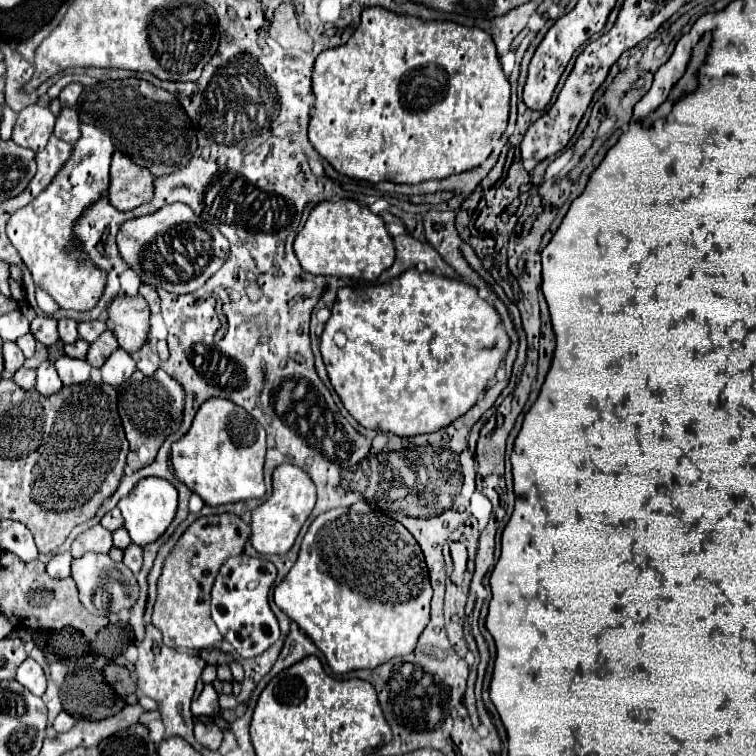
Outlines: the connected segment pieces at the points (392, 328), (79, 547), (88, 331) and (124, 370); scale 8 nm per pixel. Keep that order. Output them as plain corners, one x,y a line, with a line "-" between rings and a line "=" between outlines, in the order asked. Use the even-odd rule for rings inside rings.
415,268
403,272
393,284
341,288
321,336
323,362
349,414
369,430
397,436
429,434
463,416
485,392
489,380
503,364
509,346
511,340
501,326
499,312
477,294
477,288
-
335,332
347,336
345,348
335,346
=
101,524
89,528
87,532
79,534
71,546
71,554
73,558
83,556
85,552
99,552
99,554
107,554
113,546
113,538
111,532
105,530
=
93,320
93,322
81,322
79,324
79,338
93,342
97,340
97,336
101,336
107,330
105,320
=
115,350
107,362
103,364
101,368
101,374
103,374
103,382
111,384
111,386
119,386
121,382
125,382
131,374
135,372
135,362
133,358
123,350

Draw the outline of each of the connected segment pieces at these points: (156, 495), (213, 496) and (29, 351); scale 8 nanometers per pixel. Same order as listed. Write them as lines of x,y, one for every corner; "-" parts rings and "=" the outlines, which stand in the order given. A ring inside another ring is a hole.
149,476
149,478
143,478
129,496
121,498
117,506
125,518
125,528
131,536
131,540
139,546
147,546
147,544
159,540
165,534
165,530
169,528
169,524
173,522
175,512
177,512
177,490
167,480
=
211,398
201,404
193,426
185,436
171,444
171,466
177,480
189,486
209,506
263,498
265,430
243,408
231,400
=
33,334
21,336
21,338
17,340
17,346
21,348
21,352
23,352
25,358
31,358
31,356
35,354
35,338
33,338

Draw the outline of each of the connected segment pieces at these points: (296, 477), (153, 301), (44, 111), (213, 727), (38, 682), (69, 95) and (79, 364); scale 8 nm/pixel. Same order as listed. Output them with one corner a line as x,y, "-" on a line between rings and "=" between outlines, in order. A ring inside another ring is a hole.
295,464
277,466
273,472
273,494
267,498
267,502
263,502
253,510
251,520
253,548
265,556
287,554
295,544
297,534
305,524
305,520
309,518
313,506
315,506
315,484
309,478
309,474
=
143,284
143,286
139,288
139,294
149,302
149,306
151,306
151,314
159,314
159,304
161,304
161,300
159,300
157,290
151,288
151,286
147,286
147,284
=
31,104
17,116
11,140
23,148
39,152
47,146
47,140
53,134
53,124
55,116
49,108
41,104
=
197,722
193,734
195,734
195,740
197,740
199,744
203,744
205,748
209,748
209,750
217,750
217,748
221,746
221,740
223,740
221,728
219,728
217,724
213,724
213,722
211,722
211,724
=
27,658
19,668
17,668
17,678
15,678
21,686
27,686
35,696
43,696
45,688
47,688
47,678
43,668
33,660
=
69,84
69,86
61,92
61,96
59,96
61,106
75,106
77,98
81,96
81,92
83,92
83,84
=
61,356
55,362
55,368
57,368
57,374
65,386
87,382
89,372
91,372
91,366
87,360
77,360
77,358
69,358
69,356

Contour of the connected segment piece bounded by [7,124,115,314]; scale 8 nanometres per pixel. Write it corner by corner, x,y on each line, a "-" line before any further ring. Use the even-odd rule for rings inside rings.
81,124
81,138
75,142
73,154
69,162
63,166
59,176
49,184
45,192
41,192
29,206
17,210
7,224
7,236
13,246
19,250
23,262
33,274
35,284
43,284
45,290
37,286
35,298
37,306
45,314
53,314
61,308
67,310
91,310
97,306
105,282
107,272
97,268
85,250
81,248
77,236
73,234
75,222
83,216
83,212
95,204
109,188
109,164
115,146
107,134
91,124

